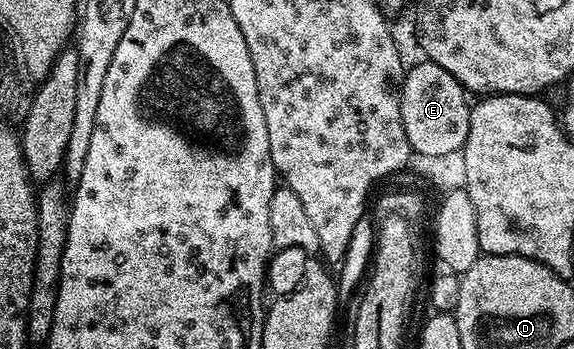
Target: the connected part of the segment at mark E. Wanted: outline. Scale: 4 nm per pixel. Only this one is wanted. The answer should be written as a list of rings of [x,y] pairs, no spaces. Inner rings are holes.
[[[421,61],[405,71],[398,91],[400,118],[404,120],[404,132],[408,132],[411,151],[423,153],[424,156],[439,156],[461,150],[468,140],[472,105],[468,91],[452,75],[444,72],[440,64]]]

